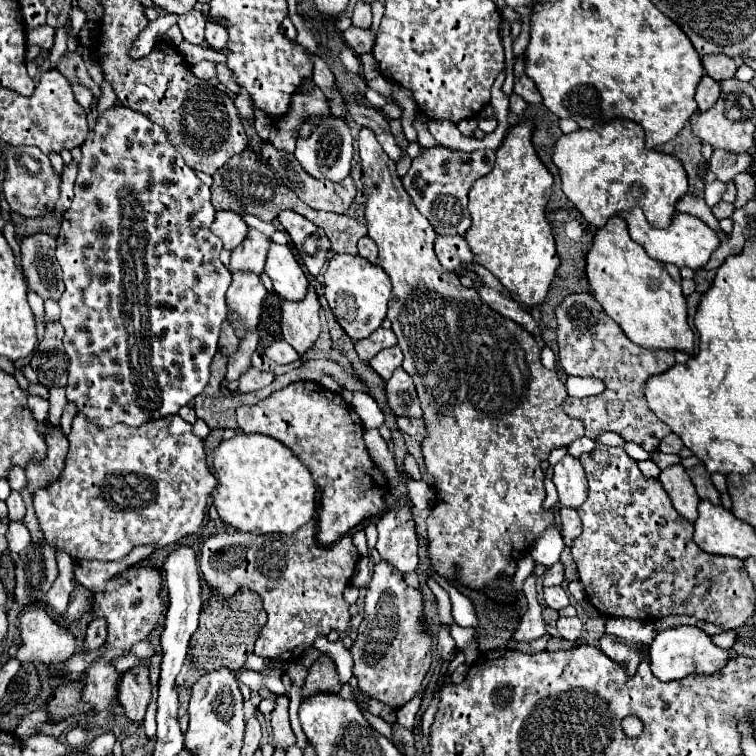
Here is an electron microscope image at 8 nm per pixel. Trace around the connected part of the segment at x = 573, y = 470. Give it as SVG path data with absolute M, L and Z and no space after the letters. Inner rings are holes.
M564 455L562 461L558 461L554 465L552 481L558 489L562 507L578 509L582 505L582 501L588 497L588 479L586 479L584 467L578 461L578 457Z

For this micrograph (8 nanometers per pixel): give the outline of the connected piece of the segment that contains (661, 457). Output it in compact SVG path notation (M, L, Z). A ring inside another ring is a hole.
M657 451L651 459L662 470L662 469L666 469L666 467L669 467L670 465L680 463L682 458L679 455L665 454L665 453L662 453L661 451Z

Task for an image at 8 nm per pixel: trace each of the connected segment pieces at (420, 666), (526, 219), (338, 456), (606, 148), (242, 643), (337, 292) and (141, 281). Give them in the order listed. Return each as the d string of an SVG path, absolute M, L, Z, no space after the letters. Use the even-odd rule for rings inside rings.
M382 559L374 565L364 603L364 621L352 645L358 687L390 707L402 707L420 691L432 661L432 641L420 623L422 595L418 589L406 585L396 567Z
M534 121L514 125L496 151L494 169L480 177L470 189L472 229L466 233L478 263L492 271L500 283L528 307L544 301L554 273L560 265L552 227L546 219L546 203L552 195L554 177L540 161L532 145Z
M296 381L256 405L240 405L236 419L244 433L264 433L290 445L304 465L310 467L322 491L318 511L318 541L322 545L334 543L362 519L386 509L382 497L388 489L388 481L366 451L362 421L336 393L314 381Z
M612 119L610 123L596 125L594 129L586 129L586 131L580 129L562 135L556 141L554 163L560 169L562 191L576 205L576 209L590 225L604 227L610 217L620 215L628 209L632 211L634 205L638 205L644 211L650 225L660 229L668 229L668 225L672 225L672 219L676 215L676 203L688 193L688 175L680 165L680 161L676 161L676 157L648 151L644 147L644 141L646 141L644 129L638 123L632 123L628 119Z
M238 589L232 597L220 597L216 591L210 593L208 605L200 611L200 625L196 633L190 639L190 651L192 651L192 667L212 671L218 667L232 667L234 671L240 669L246 661L246 657L254 649L256 633L266 621L266 613L262 609L262 599L258 593L252 593L250 589Z
M336 253L328 269L324 273L324 297L328 299L328 305L336 317L336 321L342 325L342 329L348 333L350 339L364 339L372 331L376 331L388 313L388 301L392 295L392 285L388 273L362 259L360 255L348 255L348 253Z
M110 107L104 115L98 115L98 123L94 131L82 145L82 159L80 171L74 185L74 203L64 213L64 221L56 248L58 263L64 271L64 285L66 291L60 297L60 323L64 325L64 349L70 357L68 367L68 385L66 395L68 401L78 405L78 411L88 415L90 421L96 421L102 427L112 427L114 423L128 423L128 425L142 425L150 419L160 419L172 413L178 413L182 405L188 405L196 395L202 393L210 379L210 363L218 351L218 337L220 327L228 319L226 309L226 291L232 281L232 273L224 263L220 263L218 255L222 251L222 241L210 231L214 221L216 209L210 203L210 187L206 187L196 173L182 161L180 153L172 149L164 129L148 121L142 113L128 109L128 107Z

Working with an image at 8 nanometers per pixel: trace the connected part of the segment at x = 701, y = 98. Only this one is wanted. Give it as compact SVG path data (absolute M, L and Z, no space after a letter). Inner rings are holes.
M704 75L698 89L696 89L696 103L698 111L708 111L720 97L720 83L712 81L712 77Z

